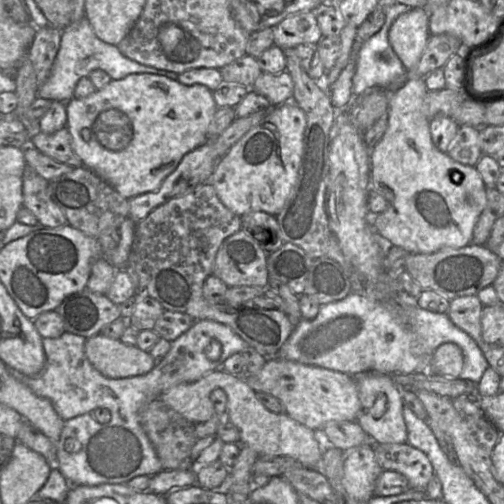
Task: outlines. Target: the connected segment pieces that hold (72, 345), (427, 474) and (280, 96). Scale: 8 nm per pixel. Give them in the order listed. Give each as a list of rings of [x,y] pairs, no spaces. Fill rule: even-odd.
[[[66,331],[58,338],[43,338],[46,363],[41,372],[28,376],[12,367],[8,367],[8,371],[36,395],[48,399],[64,421],[92,413],[97,408],[108,409],[111,417],[119,413],[120,417],[124,419],[126,404],[119,407],[118,403],[114,403],[113,400],[120,401],[120,399],[106,386],[108,377],[96,370],[86,357],[85,342],[86,338]],[[108,394],[111,394],[110,398],[113,400],[108,399]]]
[[[407,442],[373,445],[376,460],[383,470],[396,471],[404,475],[410,490],[426,490],[435,472],[424,452]]]
[[[286,70],[279,74],[262,72],[250,89],[265,96],[276,107],[293,99],[294,84]]]

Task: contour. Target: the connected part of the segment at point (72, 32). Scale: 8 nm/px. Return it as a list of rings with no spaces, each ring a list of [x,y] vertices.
[[[86,17],[71,22],[62,30],[59,51],[48,79],[38,88],[37,96],[52,101],[68,102],[73,98],[76,84],[82,77],[96,69],[104,70],[112,80],[122,79],[134,73],[147,73],[176,80],[179,74],[140,64],[124,56],[116,45],[99,39]]]

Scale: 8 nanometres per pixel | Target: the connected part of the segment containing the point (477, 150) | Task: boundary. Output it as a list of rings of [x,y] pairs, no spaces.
[[[460,125],[447,154],[461,164],[475,166],[483,155],[479,132],[479,128]]]

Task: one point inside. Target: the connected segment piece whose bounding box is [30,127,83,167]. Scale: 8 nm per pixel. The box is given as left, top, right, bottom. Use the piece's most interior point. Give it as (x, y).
(58, 146)

